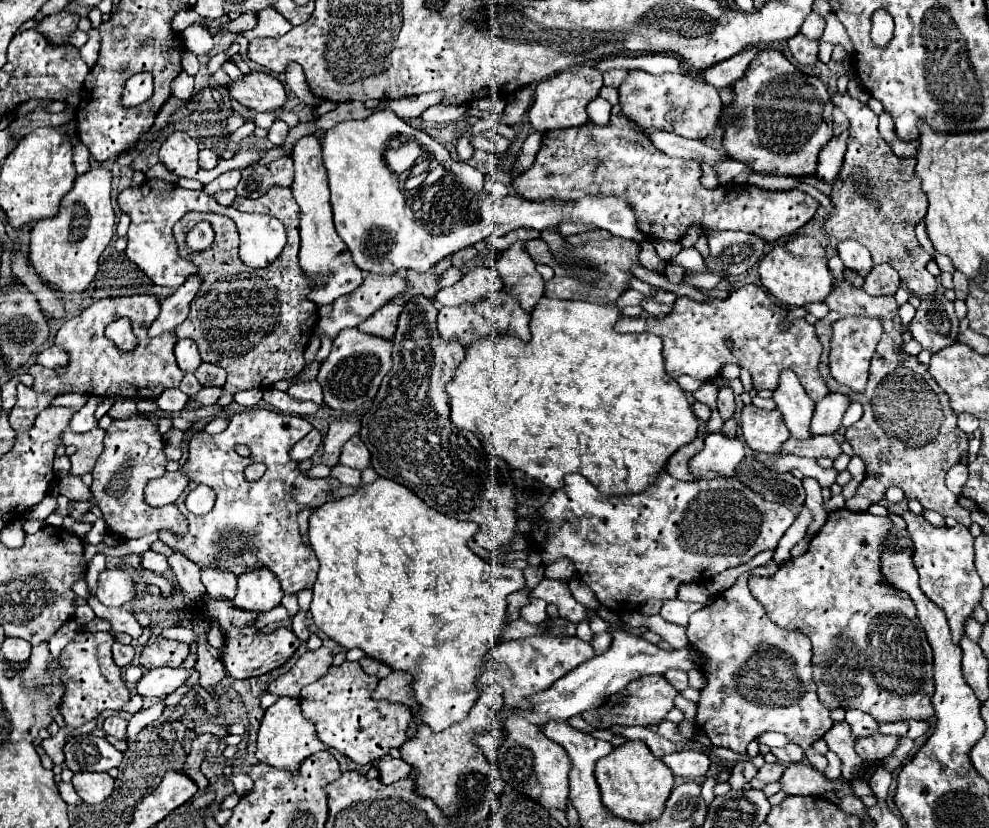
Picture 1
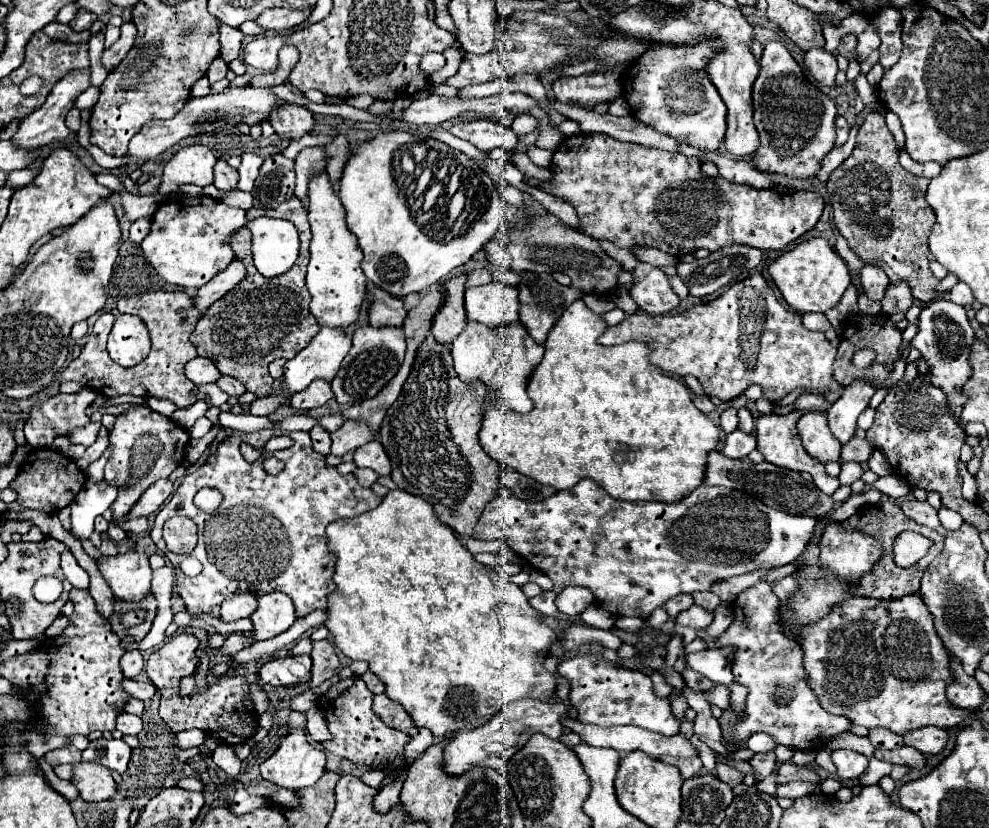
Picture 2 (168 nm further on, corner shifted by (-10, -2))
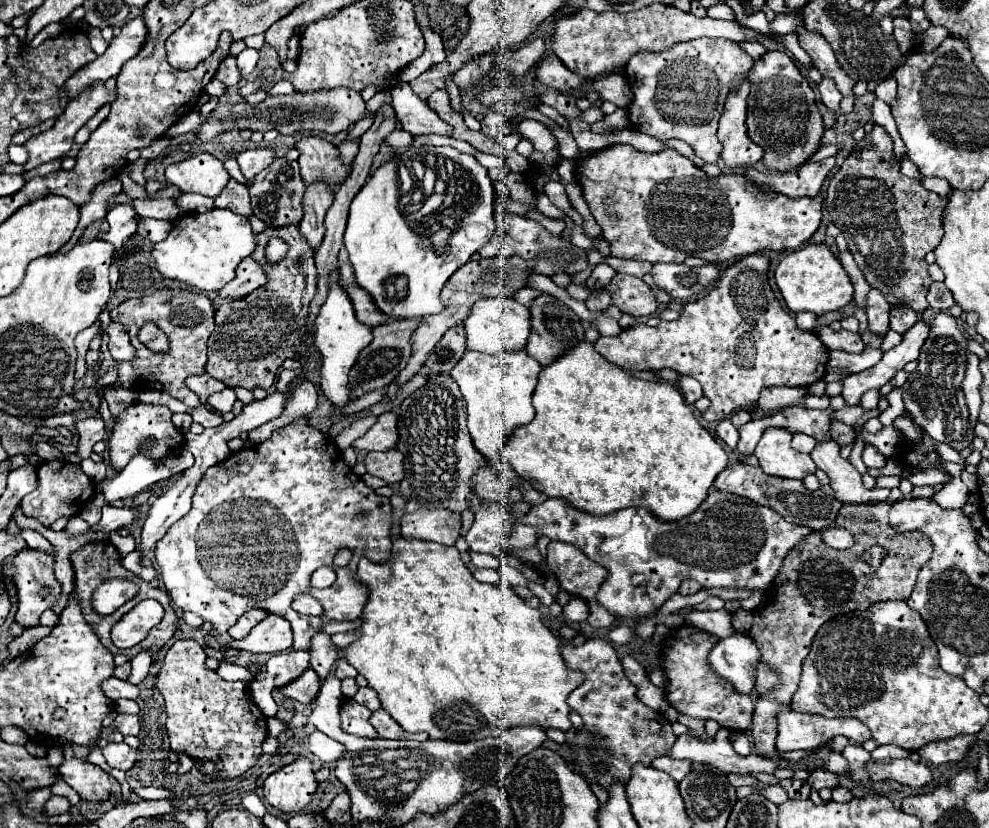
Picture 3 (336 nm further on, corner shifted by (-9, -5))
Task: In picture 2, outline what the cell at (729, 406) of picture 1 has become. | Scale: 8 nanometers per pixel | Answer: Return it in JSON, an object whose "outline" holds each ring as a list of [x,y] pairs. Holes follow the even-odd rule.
{"outline":[[[730,407],[720,415],[720,427],[724,433],[732,433],[736,429],[736,425],[738,425],[738,409]]]}

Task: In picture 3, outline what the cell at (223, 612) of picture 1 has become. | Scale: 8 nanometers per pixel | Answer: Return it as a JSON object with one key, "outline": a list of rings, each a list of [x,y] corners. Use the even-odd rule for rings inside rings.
{"outline":[[[305,670],[303,676],[299,676],[295,682],[291,682],[291,686],[283,686],[281,694],[289,700],[297,700],[301,704],[311,704],[317,694],[319,694],[319,676],[315,674],[315,670]]]}

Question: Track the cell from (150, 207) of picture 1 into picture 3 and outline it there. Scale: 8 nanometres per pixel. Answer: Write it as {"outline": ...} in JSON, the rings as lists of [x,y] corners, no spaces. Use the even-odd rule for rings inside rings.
{"outline":[[[211,210],[211,212],[205,212],[205,214],[187,214],[179,220],[173,222],[173,230],[169,232],[169,236],[155,244],[153,248],[153,258],[157,262],[157,270],[165,276],[165,278],[171,278],[171,280],[181,280],[185,282],[187,286],[193,286],[201,292],[217,292],[221,290],[227,282],[231,282],[235,278],[235,268],[237,264],[251,256],[253,250],[255,250],[255,236],[253,236],[253,230],[251,230],[251,224],[247,218],[239,218],[239,214],[231,212],[231,210]]]}

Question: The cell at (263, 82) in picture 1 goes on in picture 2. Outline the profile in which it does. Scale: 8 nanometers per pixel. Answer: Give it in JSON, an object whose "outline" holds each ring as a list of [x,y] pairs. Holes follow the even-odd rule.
{"outline":[[[284,103],[282,107],[276,107],[270,113],[270,125],[274,127],[274,131],[280,137],[302,137],[304,133],[310,133],[314,129],[314,119],[312,113],[302,107],[302,105],[292,105],[292,103]]]}

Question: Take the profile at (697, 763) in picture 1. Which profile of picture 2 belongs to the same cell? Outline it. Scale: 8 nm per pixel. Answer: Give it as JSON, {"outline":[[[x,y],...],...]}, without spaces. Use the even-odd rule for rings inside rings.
{"outline":[[[696,755],[696,757],[688,757],[688,759],[680,759],[680,757],[662,757],[662,761],[668,763],[668,765],[678,767],[684,779],[694,777],[694,775],[700,773],[700,769],[702,769],[702,761],[700,761],[698,755]]]}

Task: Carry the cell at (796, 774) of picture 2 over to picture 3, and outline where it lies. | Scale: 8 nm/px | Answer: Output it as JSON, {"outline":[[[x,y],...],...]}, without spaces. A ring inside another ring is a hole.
{"outline":[[[815,770],[809,774],[807,778],[807,784],[815,790],[821,790],[821,788],[837,788],[839,786],[839,776],[827,772],[827,770]]]}

